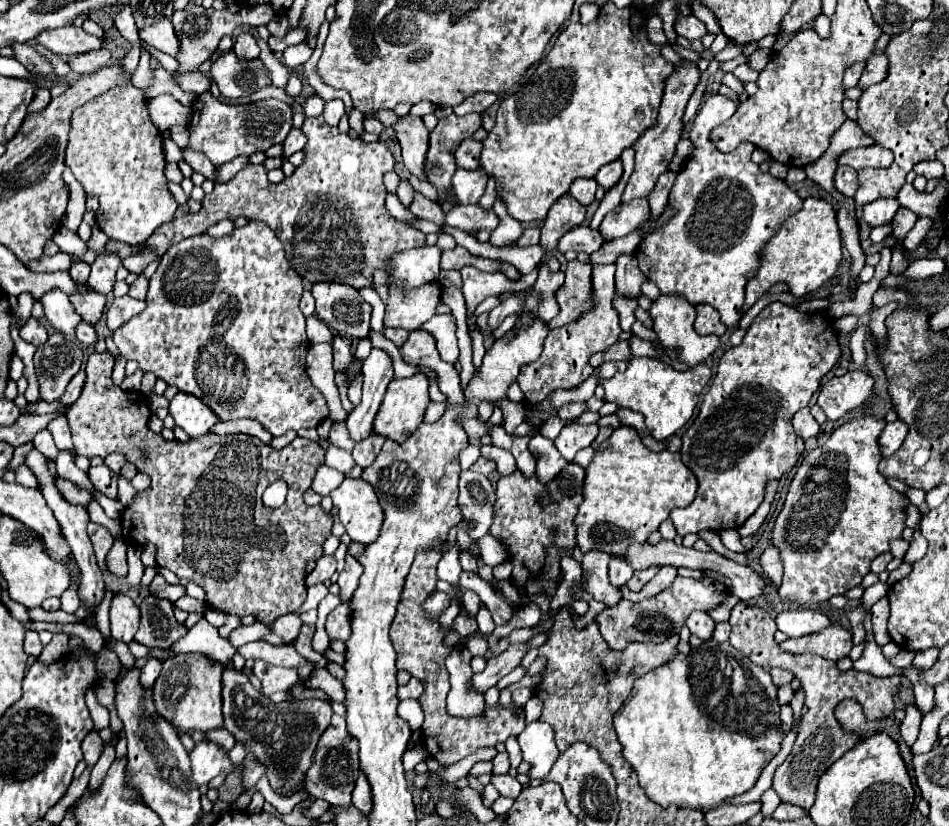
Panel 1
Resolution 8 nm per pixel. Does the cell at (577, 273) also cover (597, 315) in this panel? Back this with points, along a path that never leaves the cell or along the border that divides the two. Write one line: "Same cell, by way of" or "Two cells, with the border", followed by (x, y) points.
Two cells, with the border (551, 329), (571, 324), (580, 317), (580, 314), (589, 310), (592, 295), (591, 275), (593, 267)

